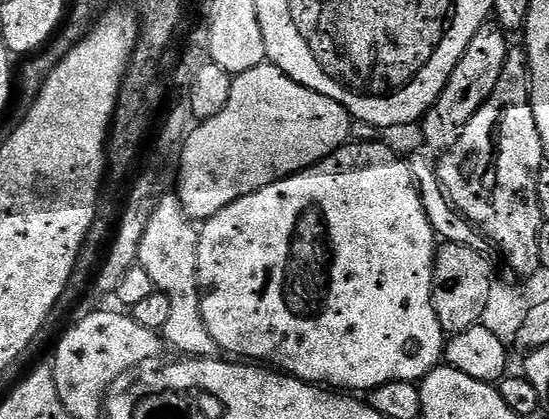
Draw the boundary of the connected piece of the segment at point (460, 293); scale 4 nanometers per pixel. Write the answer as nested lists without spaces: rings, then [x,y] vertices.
[[[448,242],[438,247],[435,256],[435,287],[431,290],[433,308],[444,335],[460,334],[480,325],[486,300],[493,292],[491,266],[486,253]]]

